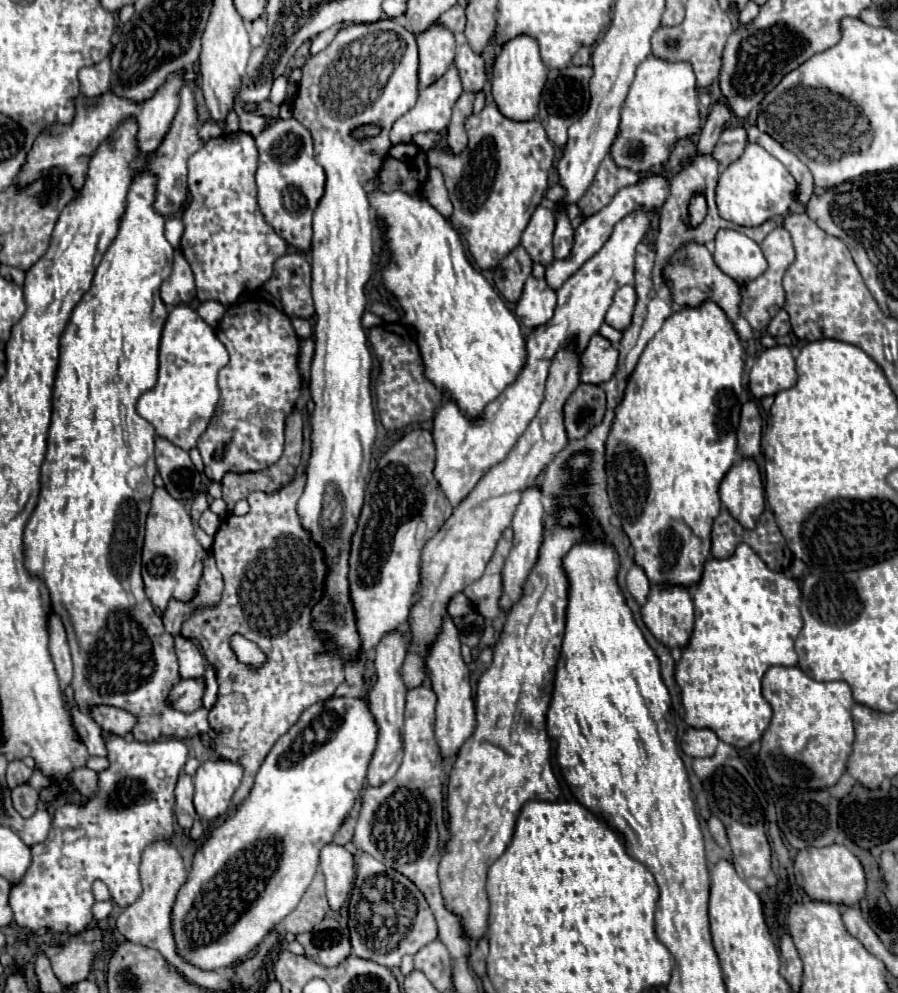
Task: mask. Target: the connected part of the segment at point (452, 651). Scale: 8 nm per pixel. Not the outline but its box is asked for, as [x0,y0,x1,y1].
[428,618,476,758]

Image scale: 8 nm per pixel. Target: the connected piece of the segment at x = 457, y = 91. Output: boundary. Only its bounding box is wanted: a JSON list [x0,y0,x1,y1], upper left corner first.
[390,64,462,144]

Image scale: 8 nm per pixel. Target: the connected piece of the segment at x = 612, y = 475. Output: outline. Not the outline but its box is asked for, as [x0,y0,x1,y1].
[606,300,744,586]

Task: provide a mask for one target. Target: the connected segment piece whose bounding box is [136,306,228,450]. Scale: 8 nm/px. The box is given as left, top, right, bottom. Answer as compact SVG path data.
M176 306L164 324L160 342L160 372L152 390L140 396L138 414L146 418L158 436L190 450L208 426L220 398L218 372L228 364L228 350L216 338L214 330L190 306Z

